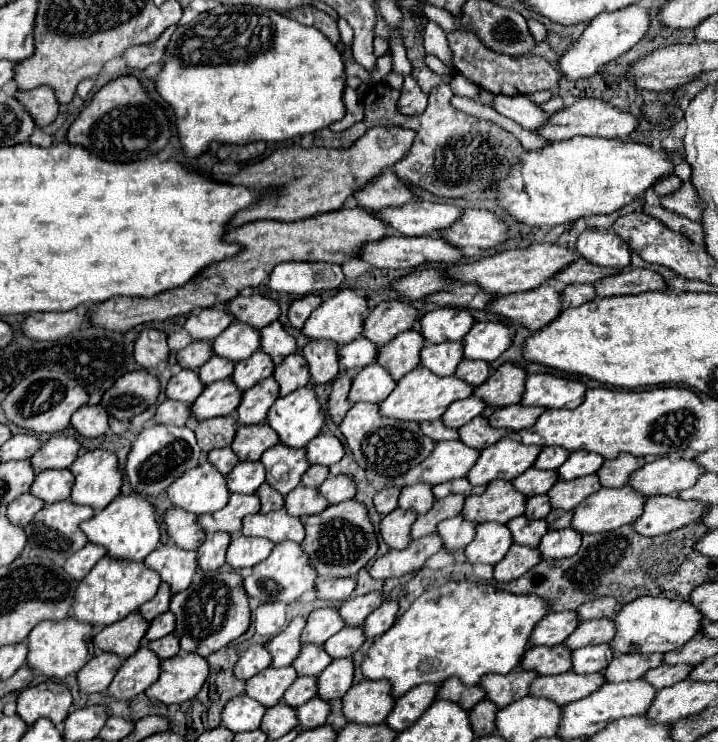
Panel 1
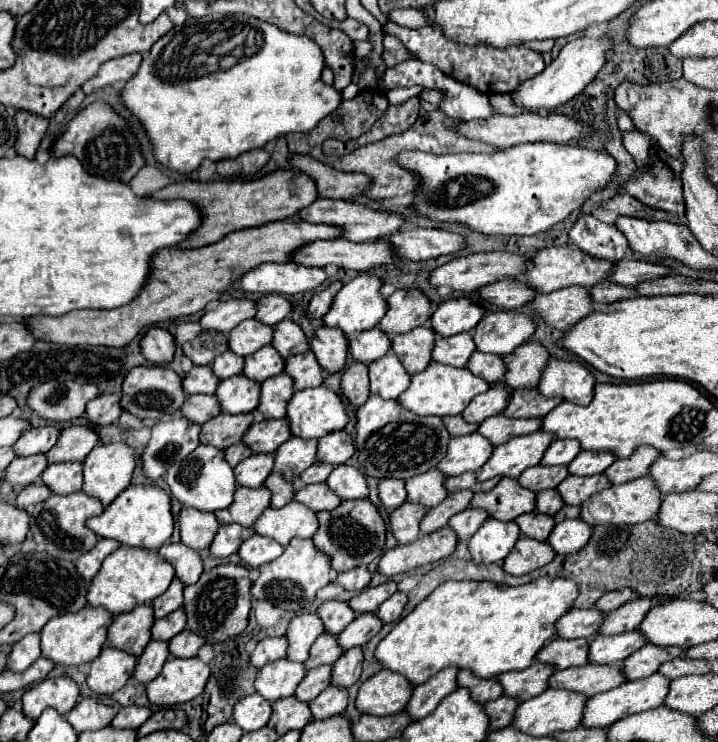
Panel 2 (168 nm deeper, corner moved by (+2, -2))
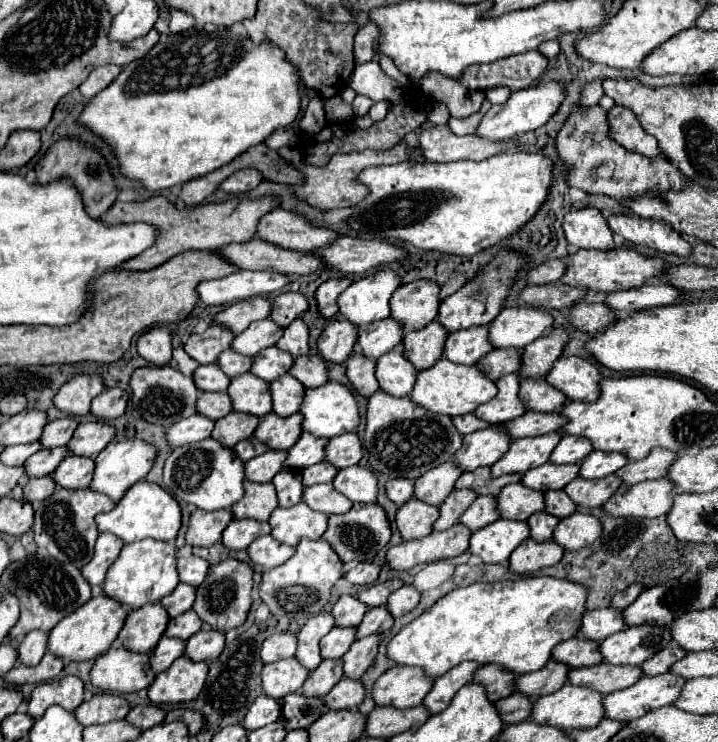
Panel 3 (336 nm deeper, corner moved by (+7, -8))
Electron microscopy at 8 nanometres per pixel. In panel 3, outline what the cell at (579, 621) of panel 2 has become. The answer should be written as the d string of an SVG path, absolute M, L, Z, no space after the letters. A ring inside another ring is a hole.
M598 608L584 614L584 622L580 628L580 634L590 640L604 640L610 634L616 634L624 630L624 618L622 612L616 608Z

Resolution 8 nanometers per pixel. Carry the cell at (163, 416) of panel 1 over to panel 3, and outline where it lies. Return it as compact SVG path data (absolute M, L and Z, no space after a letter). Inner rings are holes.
M202 392L196 408L200 414L210 416L212 420L220 420L232 412L232 402L226 392Z

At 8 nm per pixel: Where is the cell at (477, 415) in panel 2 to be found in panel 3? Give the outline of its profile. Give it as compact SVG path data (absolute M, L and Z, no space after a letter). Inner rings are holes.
M514 372L514 374L502 376L502 380L498 380L496 386L498 386L498 396L486 404L480 404L474 414L490 424L502 424L522 416L526 412L526 406L518 398L520 374Z

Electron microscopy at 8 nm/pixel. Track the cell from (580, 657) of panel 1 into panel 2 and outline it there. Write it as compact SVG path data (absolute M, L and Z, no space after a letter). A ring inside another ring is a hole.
M637 630L615 634L615 636L597 636L589 644L589 662L619 666L623 658L627 658L633 650L641 648L643 644L645 644L643 636Z

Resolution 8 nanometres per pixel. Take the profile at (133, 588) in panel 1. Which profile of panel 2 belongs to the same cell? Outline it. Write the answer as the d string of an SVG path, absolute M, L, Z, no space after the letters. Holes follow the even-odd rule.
M121 546L103 560L101 570L91 580L87 588L87 606L101 606L113 616L125 614L135 606L149 604L153 598L161 596L171 584L173 576L173 566L159 558L155 550L131 550L127 546Z

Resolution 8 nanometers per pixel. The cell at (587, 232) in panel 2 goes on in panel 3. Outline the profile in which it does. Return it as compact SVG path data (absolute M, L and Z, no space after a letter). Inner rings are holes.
M580 208L570 210L564 216L564 232L568 244L574 248L596 248L612 250L614 236L606 224L606 218L598 208Z

